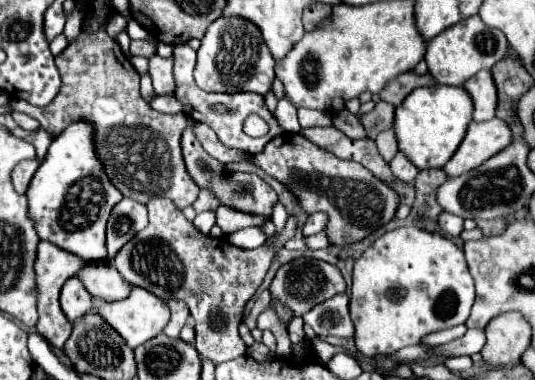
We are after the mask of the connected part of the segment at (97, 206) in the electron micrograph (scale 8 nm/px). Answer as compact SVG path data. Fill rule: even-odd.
M78 119L54 137L26 195L40 239L76 253L86 261L106 261L106 219L114 205L122 201L122 193L110 183L94 151L92 127L90 121Z

